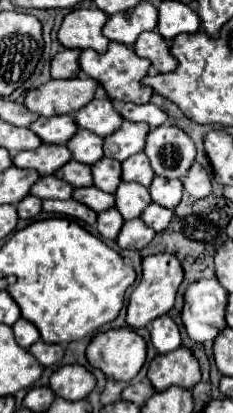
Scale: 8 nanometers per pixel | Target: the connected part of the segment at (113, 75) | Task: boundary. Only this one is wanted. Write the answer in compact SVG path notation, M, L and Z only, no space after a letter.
M109 42L109 50L105 54L95 54L93 50L83 50L79 56L81 70L97 80L109 94L111 100L123 100L133 104L147 104L153 90L143 86L141 80L147 76L149 62L145 58L139 58L131 46L123 46L119 42Z

